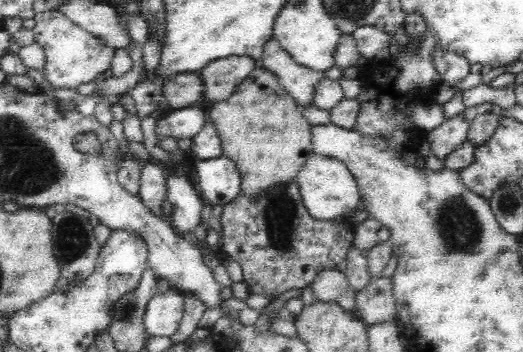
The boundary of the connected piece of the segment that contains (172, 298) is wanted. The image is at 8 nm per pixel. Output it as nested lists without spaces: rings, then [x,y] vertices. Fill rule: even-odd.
[[[174,288],[157,293],[146,305],[143,316],[145,333],[148,336],[170,336],[182,318],[184,295]]]

